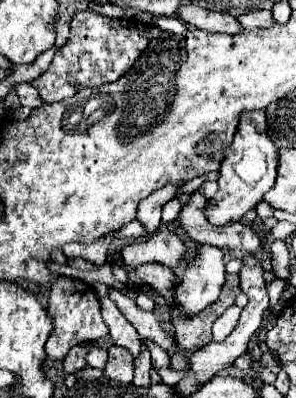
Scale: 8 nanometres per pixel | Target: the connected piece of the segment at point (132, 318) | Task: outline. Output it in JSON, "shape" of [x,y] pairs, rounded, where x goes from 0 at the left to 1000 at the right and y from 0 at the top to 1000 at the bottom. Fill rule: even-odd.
{"shape":[[[368,724],[368,749],[395,764],[402,784],[416,784],[416,794],[449,814],[449,824],[463,829],[463,839],[470,839],[476,849],[510,849],[510,854],[524,854],[537,869],[551,869],[557,879],[578,879],[578,874],[591,869],[591,854],[537,824],[537,809],[530,809],[530,799],[517,794],[517,784],[476,779],[476,774],[449,759],[449,749],[422,744],[422,739],[416,739],[409,729],[395,729],[395,724]]]}

